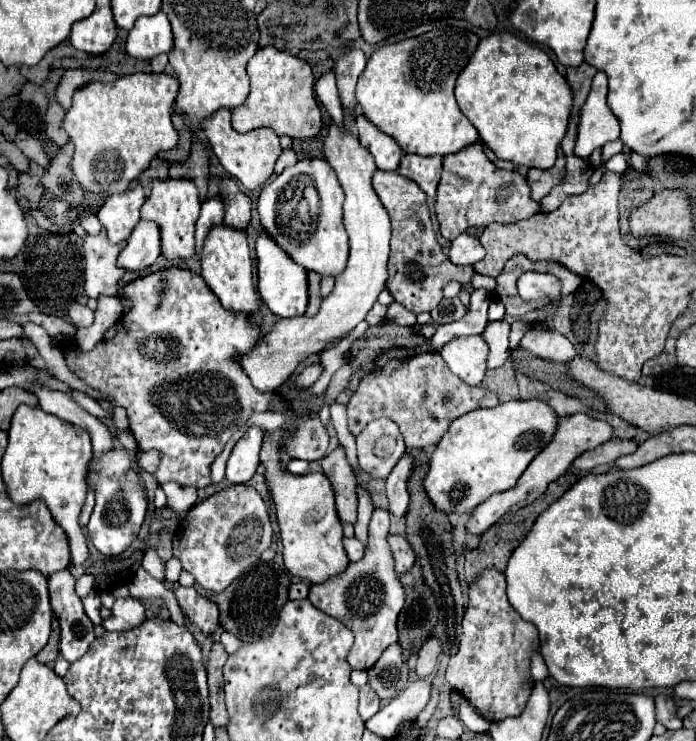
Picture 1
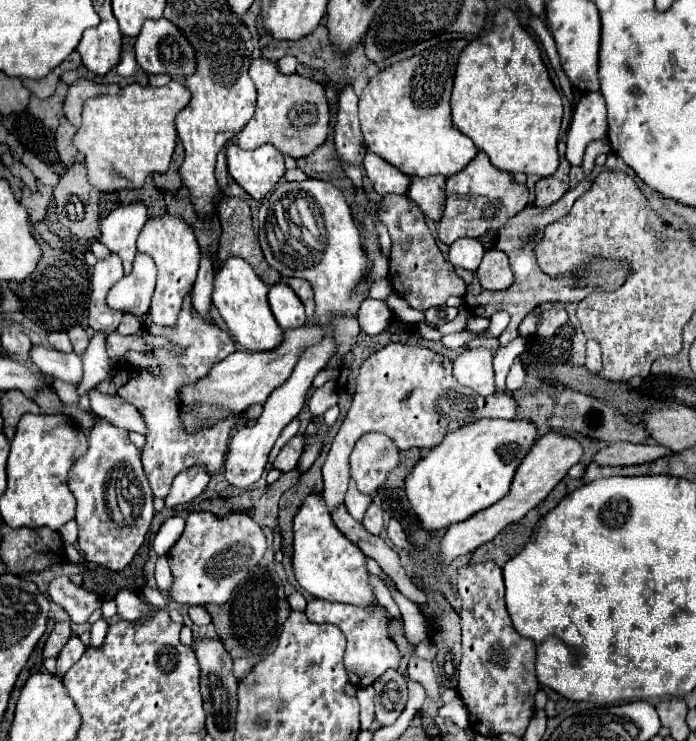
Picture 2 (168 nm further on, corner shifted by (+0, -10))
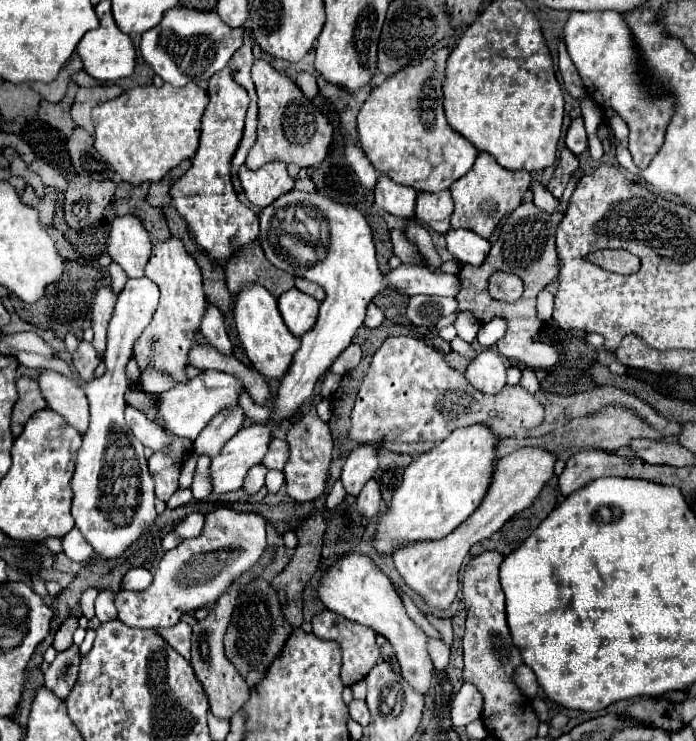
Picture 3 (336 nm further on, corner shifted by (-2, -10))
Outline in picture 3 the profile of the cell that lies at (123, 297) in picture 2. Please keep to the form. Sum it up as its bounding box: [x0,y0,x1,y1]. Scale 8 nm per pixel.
[17,276,158,560]

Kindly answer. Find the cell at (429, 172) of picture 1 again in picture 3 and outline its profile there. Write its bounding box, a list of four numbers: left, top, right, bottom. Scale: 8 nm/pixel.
[416,190,452,234]

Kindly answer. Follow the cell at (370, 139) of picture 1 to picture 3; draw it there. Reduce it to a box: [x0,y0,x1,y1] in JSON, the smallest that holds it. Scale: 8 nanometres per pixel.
[374,174,416,218]

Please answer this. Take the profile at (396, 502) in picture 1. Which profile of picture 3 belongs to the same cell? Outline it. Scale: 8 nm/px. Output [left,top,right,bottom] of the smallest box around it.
[394,446,558,608]

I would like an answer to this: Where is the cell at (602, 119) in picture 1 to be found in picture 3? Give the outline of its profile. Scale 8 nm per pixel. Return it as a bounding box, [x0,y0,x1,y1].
[566,118,588,156]

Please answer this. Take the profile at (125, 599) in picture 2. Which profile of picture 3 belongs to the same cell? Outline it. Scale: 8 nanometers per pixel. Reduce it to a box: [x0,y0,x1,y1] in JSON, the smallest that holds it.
[114,508,266,628]

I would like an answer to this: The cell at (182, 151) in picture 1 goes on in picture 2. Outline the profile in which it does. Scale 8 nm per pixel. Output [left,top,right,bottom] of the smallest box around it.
[154,164,182,192]

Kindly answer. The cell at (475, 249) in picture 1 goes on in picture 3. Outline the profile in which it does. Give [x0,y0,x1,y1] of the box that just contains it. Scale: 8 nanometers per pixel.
[446,228,490,266]

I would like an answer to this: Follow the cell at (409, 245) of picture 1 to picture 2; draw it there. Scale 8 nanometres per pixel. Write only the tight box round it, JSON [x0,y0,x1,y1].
[378,194,466,310]

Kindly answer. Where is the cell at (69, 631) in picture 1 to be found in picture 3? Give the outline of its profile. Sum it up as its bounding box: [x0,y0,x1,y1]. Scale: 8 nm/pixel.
[44,644,80,700]

